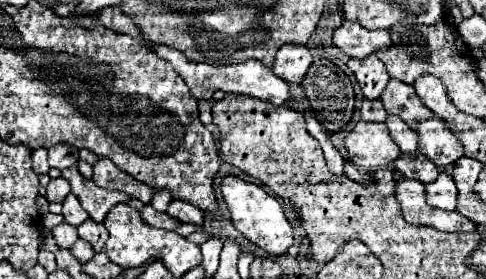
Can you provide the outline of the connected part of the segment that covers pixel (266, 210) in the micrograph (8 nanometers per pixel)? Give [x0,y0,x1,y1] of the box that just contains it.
[222,175,294,257]

